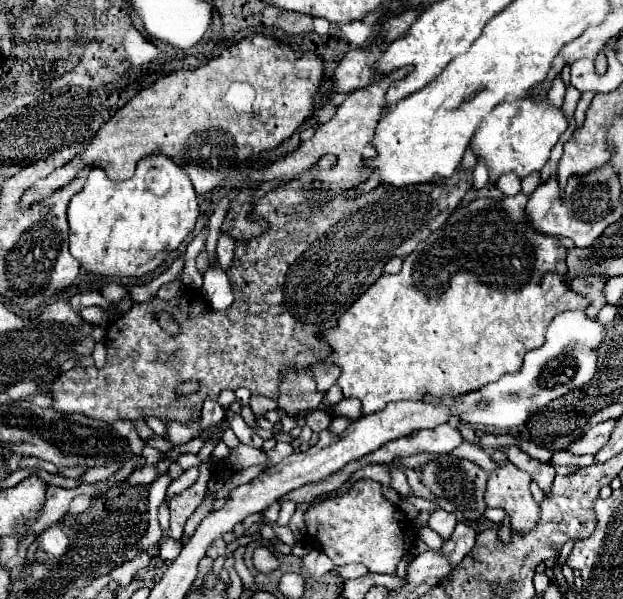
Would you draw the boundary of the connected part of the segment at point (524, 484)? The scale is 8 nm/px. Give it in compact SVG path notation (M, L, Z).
M506 460L488 478L486 504L490 508L502 508L510 516L514 532L532 532L540 520L540 504L530 492L530 474Z

